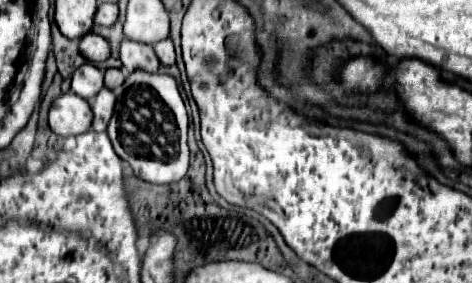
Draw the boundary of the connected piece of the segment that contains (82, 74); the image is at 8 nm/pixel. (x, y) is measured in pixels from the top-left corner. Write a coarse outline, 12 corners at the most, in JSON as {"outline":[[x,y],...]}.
{"outline":[[83,63],[71,89],[91,101],[103,89],[103,71]]}

